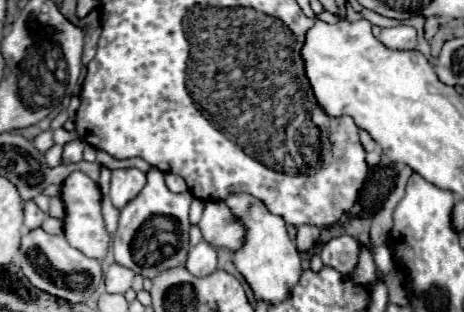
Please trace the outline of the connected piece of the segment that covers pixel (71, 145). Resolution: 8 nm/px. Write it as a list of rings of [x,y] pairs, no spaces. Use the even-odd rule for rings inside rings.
[[[72,140],[64,144],[64,154],[62,154],[62,162],[70,164],[70,162],[80,162],[82,160],[82,150],[84,150],[86,142],[84,140]]]

